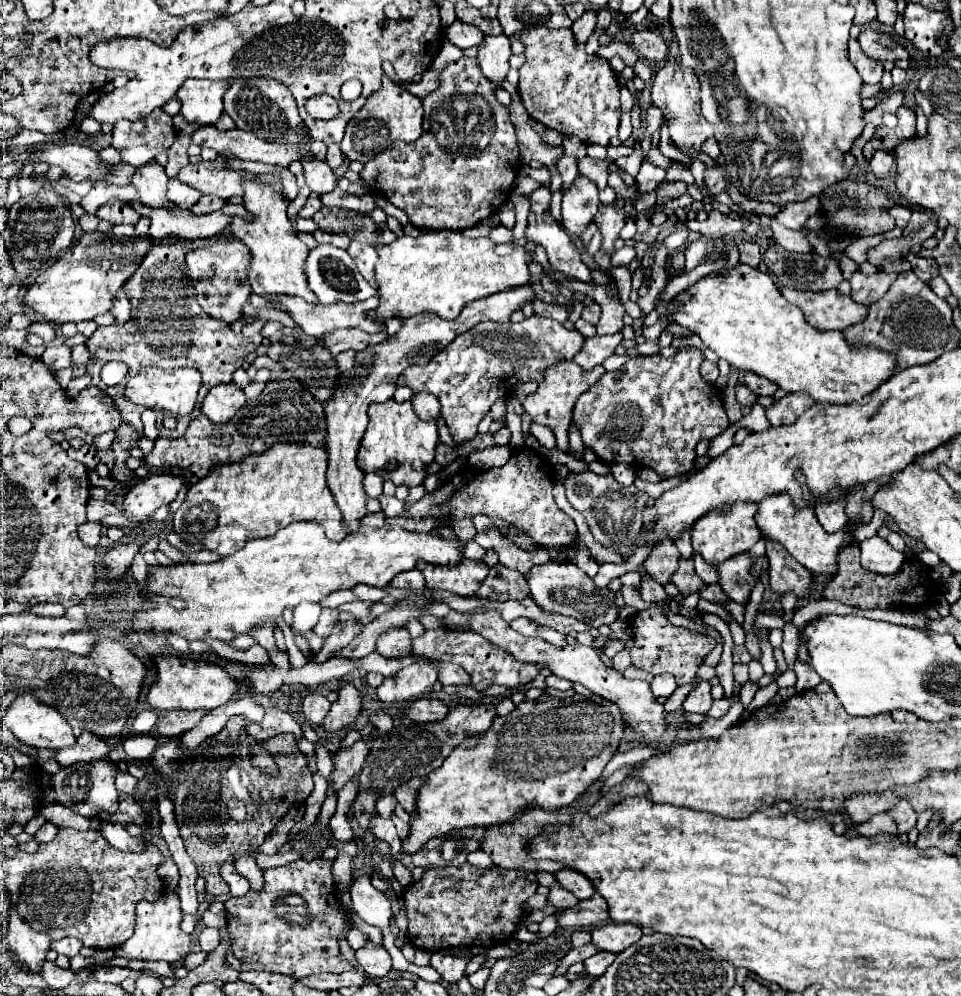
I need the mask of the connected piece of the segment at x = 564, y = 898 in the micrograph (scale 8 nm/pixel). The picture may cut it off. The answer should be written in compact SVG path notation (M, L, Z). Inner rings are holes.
M556 880L552 882L552 884L548 884L550 886L550 894L548 894L548 898L550 898L550 904L552 906L558 906L558 908L572 908L572 906L576 906L580 900L576 900L576 896L572 896L572 892L568 892L566 888L560 888L558 884L556 884Z

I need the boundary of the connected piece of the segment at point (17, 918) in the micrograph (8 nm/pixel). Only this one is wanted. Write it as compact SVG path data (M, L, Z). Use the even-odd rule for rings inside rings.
M10 906L9 925L6 936L8 948L16 954L22 966L32 972L40 972L40 962L50 948L50 938L44 932L34 930L24 918L18 914L16 906Z

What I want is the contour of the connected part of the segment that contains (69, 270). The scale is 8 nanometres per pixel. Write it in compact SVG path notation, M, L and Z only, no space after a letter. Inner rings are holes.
M100 232L84 234L74 248L34 280L24 296L24 306L28 306L38 320L54 326L68 322L78 324L82 320L94 320L100 314L108 314L116 290L136 272L150 246L152 242L148 236L116 238L114 234Z

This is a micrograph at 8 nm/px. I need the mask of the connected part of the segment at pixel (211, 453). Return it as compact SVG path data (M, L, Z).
M274 380L268 382L264 392L248 400L244 408L236 412L232 420L226 424L214 424L204 414L196 416L186 434L178 440L156 440L154 450L148 454L146 462L150 466L168 466L168 468L184 468L204 478L208 470L220 464L234 464L248 456L268 452L274 444L310 444L326 448L326 420L324 406L312 398L308 390L300 386L296 380Z

